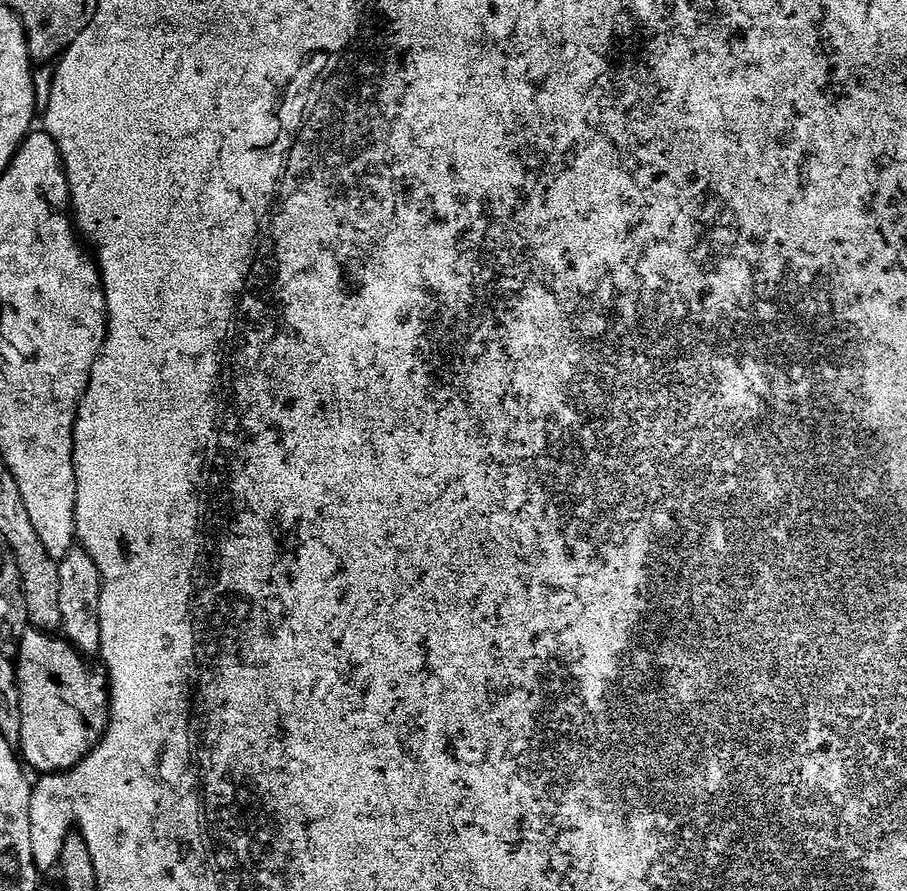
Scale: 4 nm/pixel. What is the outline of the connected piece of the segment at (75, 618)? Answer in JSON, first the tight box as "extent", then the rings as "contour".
{"extent":[58,546,102,658],"contour":[[[74,546],[58,562],[59,601],[62,609],[62,622],[59,631],[81,656],[92,658],[100,651],[102,642],[102,574],[98,562],[90,558],[85,548]]]}

